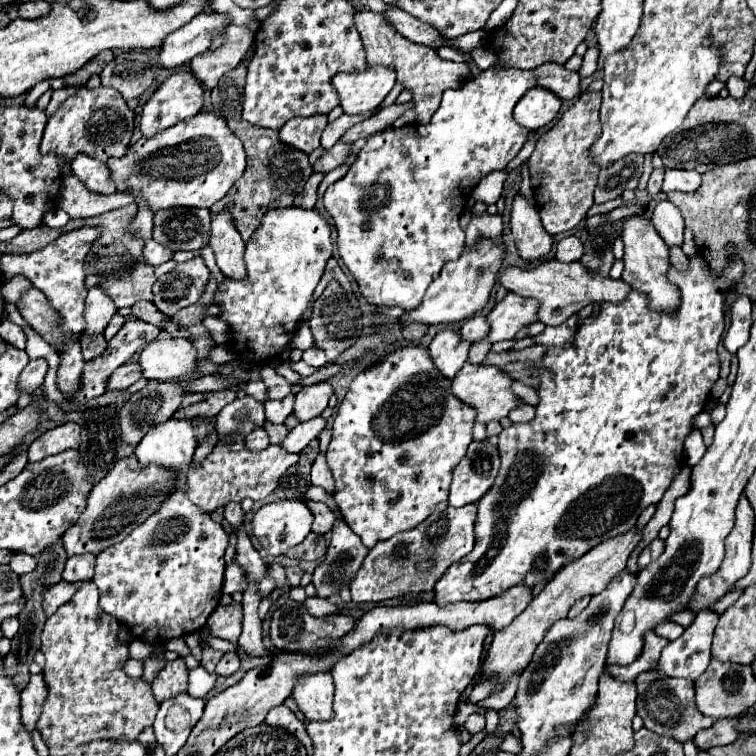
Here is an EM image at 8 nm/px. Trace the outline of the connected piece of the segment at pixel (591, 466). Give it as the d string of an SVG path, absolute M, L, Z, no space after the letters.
M700 256L690 258L690 268L686 272L678 272L676 268L670 268L670 272L668 272L668 278L674 284L678 284L678 288L682 290L682 304L676 314L668 316L662 312L652 312L648 308L648 300L640 292L634 290L632 296L628 296L628 300L624 304L602 304L598 314L590 316L578 328L574 344L548 348L548 354L542 358L542 368L532 370L532 376L540 378L540 390L538 390L540 404L536 406L536 418L528 424L512 424L510 428L504 428L500 432L498 448L500 448L502 466L500 466L494 488L490 488L490 492L478 500L474 550L468 556L464 556L464 560L458 560L456 564L452 564L452 568L448 568L448 572L436 582L434 602L438 606L462 602L462 600L464 602L488 600L498 594L504 594L508 588L512 588L518 582L536 586L542 580L552 580L560 568L564 568L572 560L578 560L588 550L592 550L596 544L630 530L646 506L662 500L672 478L684 466L684 440L692 432L692 420L696 414L700 414L704 410L704 406L710 398L710 390L712 390L714 382L718 380L720 360L716 354L716 346L724 332L724 294L728 292L730 284L734 280L738 280L742 274L744 274L744 264L740 258L736 258L718 278L714 278L712 272L708 272L704 268Z

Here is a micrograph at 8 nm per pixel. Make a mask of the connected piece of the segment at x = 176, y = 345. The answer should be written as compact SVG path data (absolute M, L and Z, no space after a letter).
M158 338L156 342L150 342L144 346L140 354L140 366L144 368L146 380L176 380L182 376L188 376L196 370L198 354L194 346L184 338Z

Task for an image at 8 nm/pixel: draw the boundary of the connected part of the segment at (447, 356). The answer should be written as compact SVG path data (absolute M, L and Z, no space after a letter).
M446 328L440 330L434 340L430 342L430 356L434 360L434 364L438 366L438 370L446 376L446 378L454 378L456 372L464 366L464 362L468 360L468 350L470 350L470 342L462 340L460 330L454 328Z

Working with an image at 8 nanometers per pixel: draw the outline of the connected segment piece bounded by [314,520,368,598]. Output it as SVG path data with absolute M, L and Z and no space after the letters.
M336 520L332 528L332 542L326 552L326 560L314 572L314 586L320 598L330 598L342 584L352 582L368 548L348 528L344 520Z

